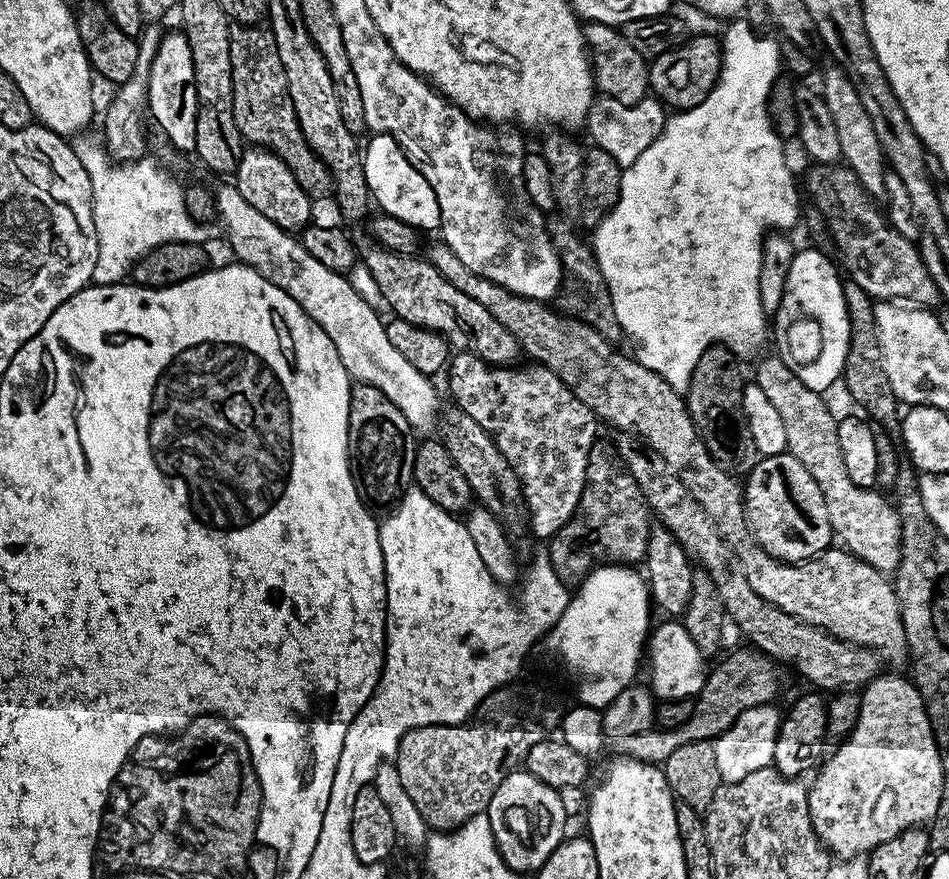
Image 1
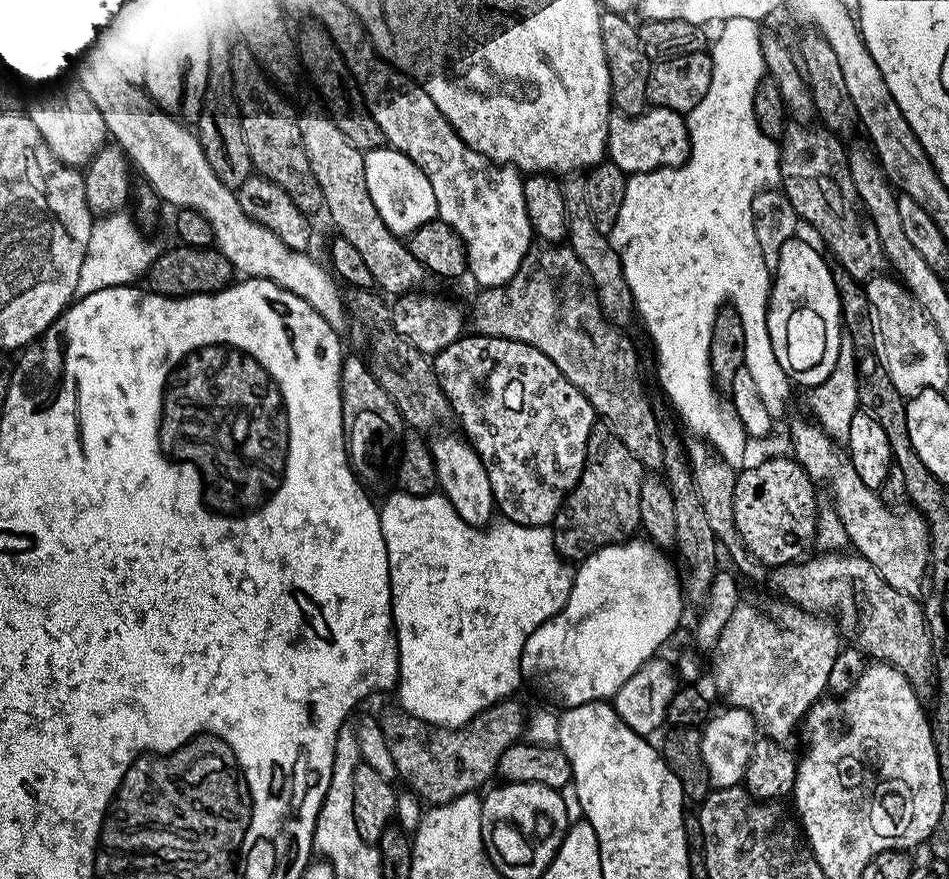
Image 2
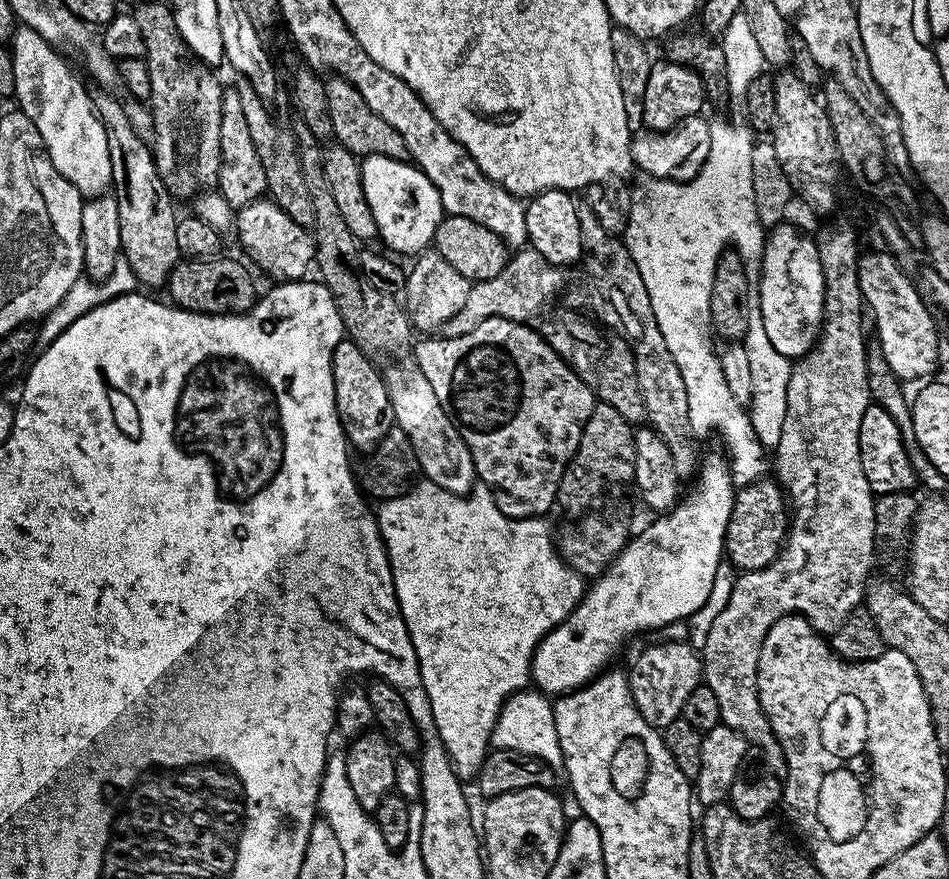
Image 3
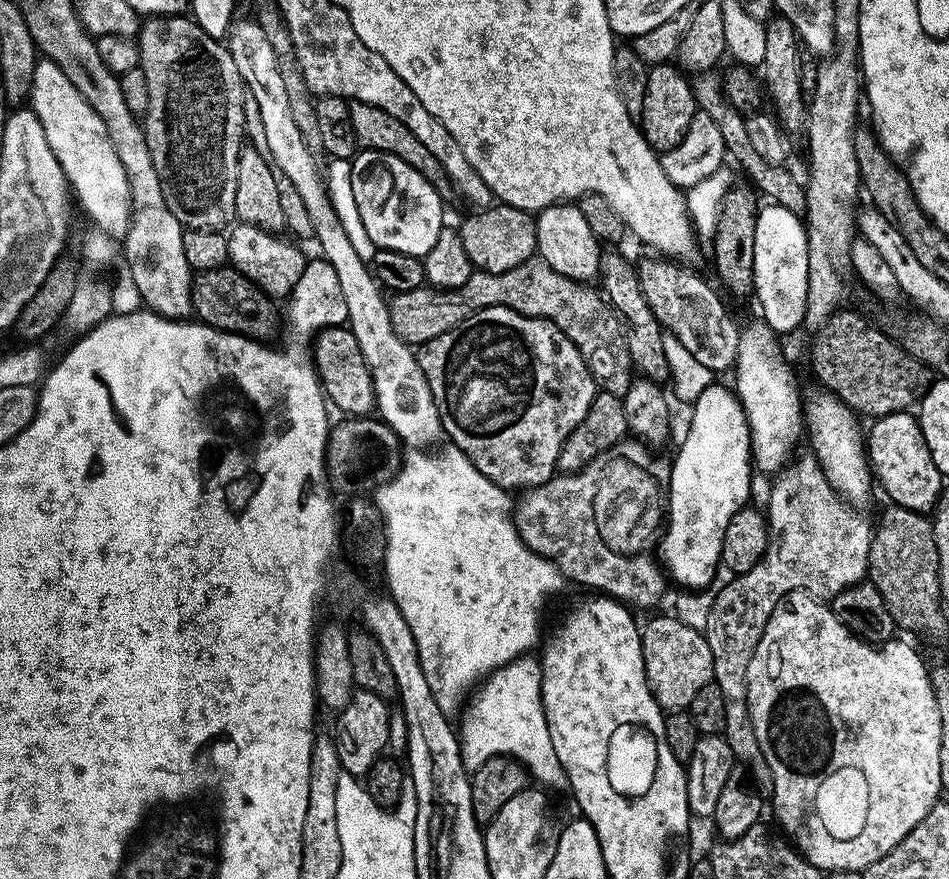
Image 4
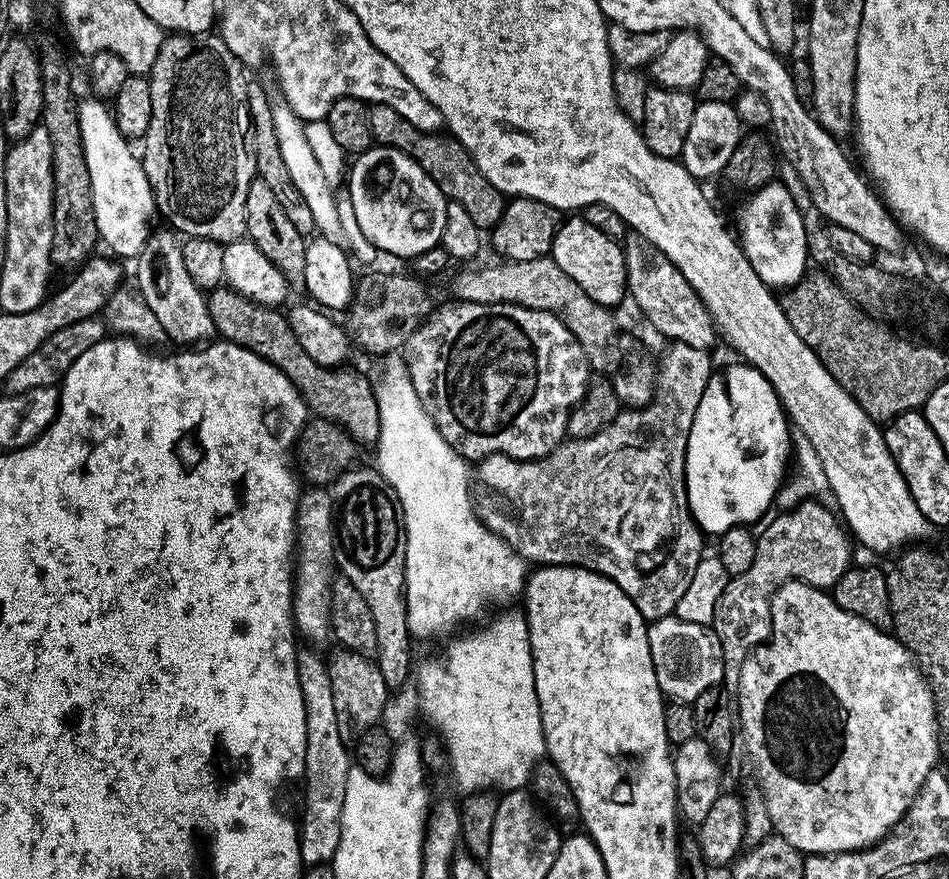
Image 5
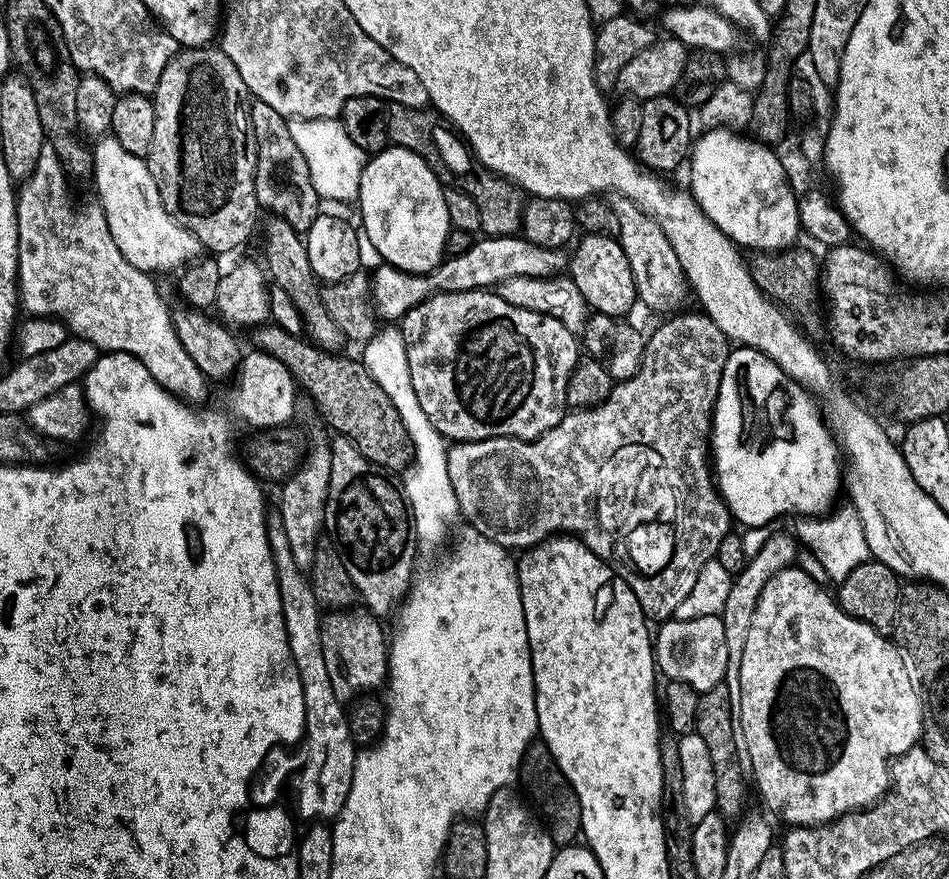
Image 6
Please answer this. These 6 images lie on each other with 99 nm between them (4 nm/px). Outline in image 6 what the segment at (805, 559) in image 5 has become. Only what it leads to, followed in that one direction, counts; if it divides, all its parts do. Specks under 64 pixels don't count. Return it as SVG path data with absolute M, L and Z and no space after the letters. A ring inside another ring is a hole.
M780 532L777 536L770 537L757 552L753 551L751 553L748 565L732 581L732 589L730 590L730 594L728 594L722 613L722 619L726 626L726 650L728 651L727 679L729 681L739 681L740 663L742 662L742 654L744 653L744 639L750 630L750 622L754 618L756 603L762 594L762 586L766 586L766 582L770 582L770 578L774 578L774 574L778 574L783 568L793 567L797 563L797 541L789 533L788 536L786 533Z

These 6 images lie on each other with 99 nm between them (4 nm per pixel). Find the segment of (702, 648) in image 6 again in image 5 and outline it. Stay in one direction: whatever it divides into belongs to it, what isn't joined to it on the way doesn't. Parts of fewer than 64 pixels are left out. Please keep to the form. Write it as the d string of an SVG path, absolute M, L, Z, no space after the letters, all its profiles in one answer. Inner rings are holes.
M675 614L664 616L649 623L648 641L658 686L669 701L695 702L706 689L723 681L724 651L709 625L686 622Z

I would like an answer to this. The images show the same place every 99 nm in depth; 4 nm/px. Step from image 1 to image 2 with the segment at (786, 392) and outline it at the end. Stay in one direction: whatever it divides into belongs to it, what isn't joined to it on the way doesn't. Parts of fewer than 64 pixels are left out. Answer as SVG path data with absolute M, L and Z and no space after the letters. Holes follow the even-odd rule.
M811 419L793 422L791 455L807 470L813 481L825 480L828 483L832 491L831 503L842 526L846 526L849 543L858 555L866 558L866 562L870 562L870 566L874 566L874 570L878 570L878 574L882 574L894 590L919 597L920 587L923 584L925 587L932 559L932 532L928 521L915 510L886 507L880 501L879 491L868 488L866 482L858 478L858 470L854 470L847 451Z

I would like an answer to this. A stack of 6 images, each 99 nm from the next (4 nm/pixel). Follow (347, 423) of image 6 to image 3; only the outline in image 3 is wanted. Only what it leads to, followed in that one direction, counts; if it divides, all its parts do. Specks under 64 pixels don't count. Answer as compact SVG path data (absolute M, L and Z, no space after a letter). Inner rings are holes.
M227 254L210 256L206 260L181 259L168 275L166 293L168 292L169 297L167 296L167 299L175 307L184 308L188 312L204 312L208 316L248 311L256 303L258 291L256 292L256 284L248 273L249 265L243 259L241 260L235 260Z

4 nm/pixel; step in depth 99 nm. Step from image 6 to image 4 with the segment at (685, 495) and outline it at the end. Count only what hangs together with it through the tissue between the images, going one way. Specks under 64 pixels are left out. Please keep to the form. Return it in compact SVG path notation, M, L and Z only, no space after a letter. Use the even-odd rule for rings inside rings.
M632 438L620 441L611 450L592 459L580 473L557 474L546 483L529 489L521 495L524 497L512 512L513 524L523 544L546 557L563 574L565 581L596 588L592 590L607 594L636 610L654 607L664 596L666 581L665 573L652 565L647 550L651 542L653 545L662 522L664 485L670 468L666 462L654 463L647 451L649 449L641 441Z

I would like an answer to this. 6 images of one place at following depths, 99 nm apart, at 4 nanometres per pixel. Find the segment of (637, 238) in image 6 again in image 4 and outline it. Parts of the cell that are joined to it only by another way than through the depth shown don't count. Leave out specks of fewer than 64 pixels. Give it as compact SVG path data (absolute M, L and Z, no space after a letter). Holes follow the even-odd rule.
M639 261L638 271L642 294L646 294L646 302L650 310L654 310L658 322L714 374L720 374L727 368L728 371L735 369L742 328L732 321L727 306L720 301L721 293L706 281L699 280L690 272L678 270L672 264Z

